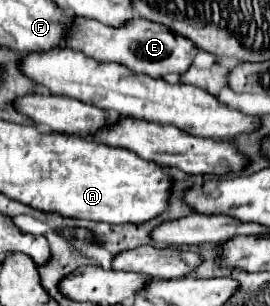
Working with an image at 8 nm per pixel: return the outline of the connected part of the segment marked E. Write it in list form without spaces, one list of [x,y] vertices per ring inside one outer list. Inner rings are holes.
[[[76,17],[72,31],[68,33],[68,45],[76,51],[86,53],[86,57],[92,57],[96,61],[114,61],[120,65],[126,65],[134,73],[144,73],[150,77],[164,77],[166,73],[184,75],[198,53],[198,47],[178,33],[170,31],[168,27],[160,23],[152,23],[148,19],[132,19],[120,29],[112,29],[104,23],[98,23],[94,19]]]

